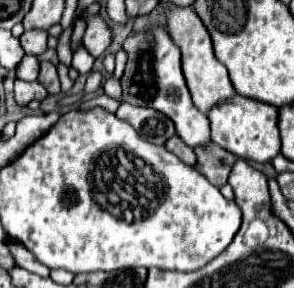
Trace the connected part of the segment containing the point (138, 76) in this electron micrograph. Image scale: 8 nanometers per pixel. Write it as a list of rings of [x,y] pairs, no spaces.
[[[152,30],[152,34],[128,34],[124,40],[124,52],[128,54],[126,70],[120,78],[122,84],[122,102],[134,106],[150,106],[166,114],[174,124],[178,136],[188,146],[200,146],[210,142],[210,122],[206,114],[200,114],[192,106],[190,90],[186,88],[186,78],[180,70],[180,48],[172,42],[168,30]]]

